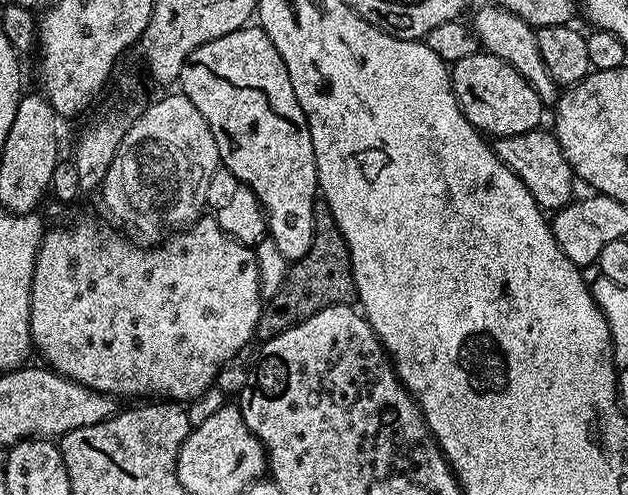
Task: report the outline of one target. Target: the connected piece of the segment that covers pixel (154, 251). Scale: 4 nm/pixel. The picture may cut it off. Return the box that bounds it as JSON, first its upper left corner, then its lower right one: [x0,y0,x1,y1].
[29,217,263,405]

